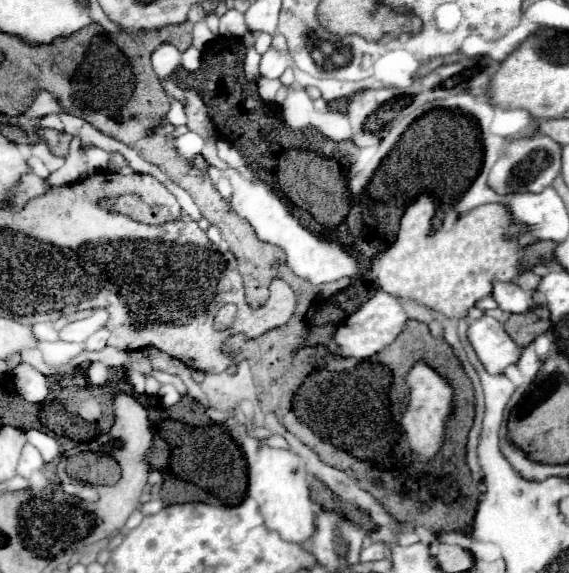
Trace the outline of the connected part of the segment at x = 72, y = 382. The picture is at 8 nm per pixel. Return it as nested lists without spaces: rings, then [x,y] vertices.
[[[78,368],[78,370],[72,370],[64,376],[60,376],[56,380],[56,386],[58,388],[88,388],[88,378],[86,378],[86,370]]]

